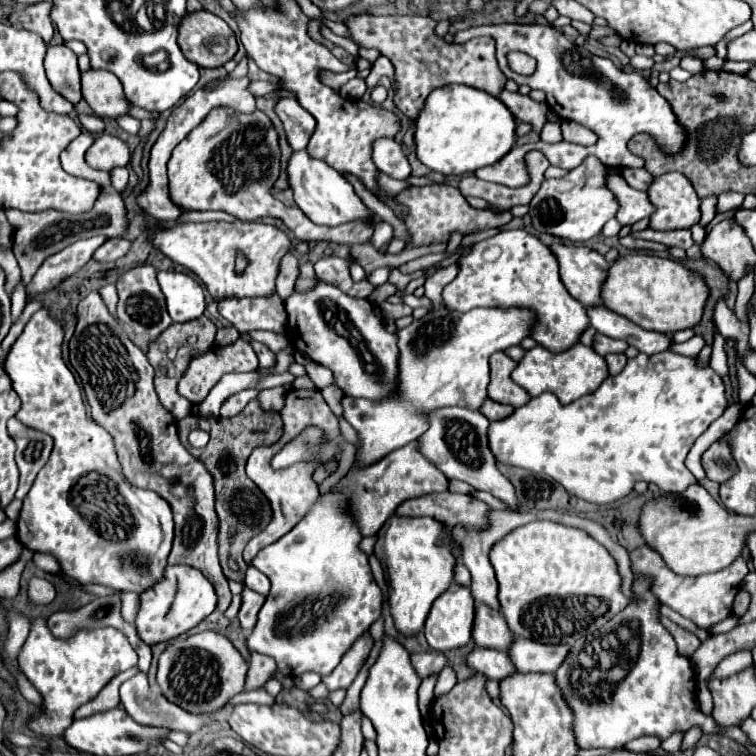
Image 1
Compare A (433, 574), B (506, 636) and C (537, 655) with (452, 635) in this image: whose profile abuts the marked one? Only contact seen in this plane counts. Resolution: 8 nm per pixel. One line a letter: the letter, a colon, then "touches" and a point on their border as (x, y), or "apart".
A: touches (432, 604)
B: touches (474, 621)
C: apart

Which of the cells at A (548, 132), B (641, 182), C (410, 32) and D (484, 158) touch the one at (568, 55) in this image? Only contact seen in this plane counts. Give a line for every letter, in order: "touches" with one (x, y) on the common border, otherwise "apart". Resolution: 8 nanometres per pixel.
A: touches (550, 142)
B: touches (631, 167)
C: touches (495, 50)
D: touches (491, 164)

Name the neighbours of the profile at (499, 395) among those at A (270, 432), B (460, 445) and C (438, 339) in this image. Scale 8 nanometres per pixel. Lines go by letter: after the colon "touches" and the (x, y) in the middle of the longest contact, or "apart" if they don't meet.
A: apart
B: apart
C: touches (489, 369)

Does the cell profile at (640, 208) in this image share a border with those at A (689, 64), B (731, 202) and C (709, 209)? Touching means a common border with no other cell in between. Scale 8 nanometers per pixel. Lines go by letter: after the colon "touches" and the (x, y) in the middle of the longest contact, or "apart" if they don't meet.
A: apart
B: apart
C: apart

